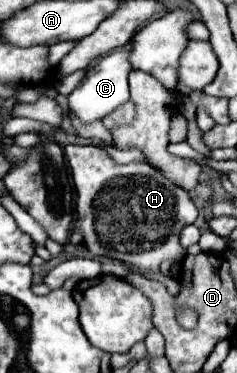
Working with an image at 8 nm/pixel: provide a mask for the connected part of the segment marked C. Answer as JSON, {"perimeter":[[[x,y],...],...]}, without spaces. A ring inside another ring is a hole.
{"perimeter":[[[114,50],[114,52],[98,58],[96,64],[86,72],[84,80],[68,96],[70,112],[76,114],[84,122],[92,122],[92,120],[104,118],[106,114],[114,112],[118,106],[122,106],[130,98],[130,92],[128,92],[128,74],[130,72],[132,72],[130,50]]]}

